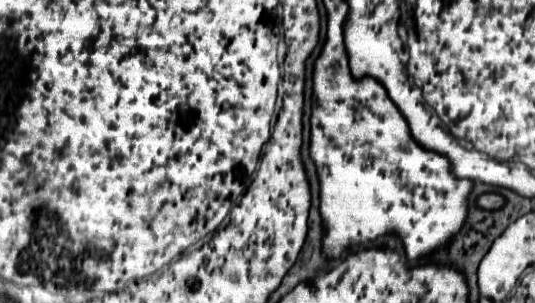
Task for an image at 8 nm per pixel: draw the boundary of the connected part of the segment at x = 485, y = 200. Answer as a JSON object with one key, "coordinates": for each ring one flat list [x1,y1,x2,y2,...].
{"coordinates":[[490,192,490,194,482,194,478,198,478,206,480,208,486,208,486,210,496,210,496,208,502,208,504,206,504,198,496,192]]}

